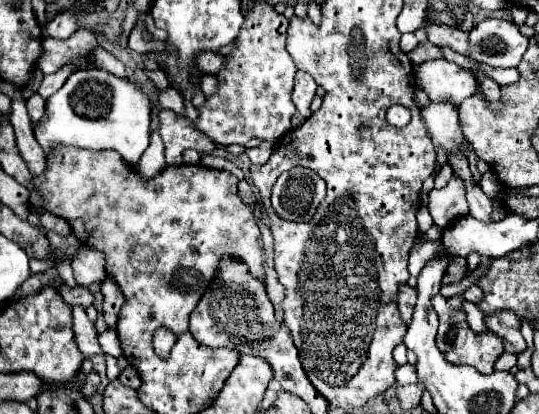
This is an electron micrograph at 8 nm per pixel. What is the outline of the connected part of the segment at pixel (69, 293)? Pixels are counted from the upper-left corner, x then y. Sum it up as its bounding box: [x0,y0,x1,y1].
[59,284,93,308]

